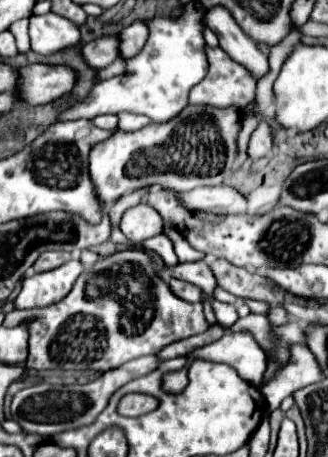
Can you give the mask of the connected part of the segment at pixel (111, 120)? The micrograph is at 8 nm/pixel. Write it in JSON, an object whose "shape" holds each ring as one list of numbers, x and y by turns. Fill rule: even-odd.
{"shape":[[98,115,98,117,92,119,92,123,98,125,98,127,102,127,102,129,116,129,118,117,116,115]]}

